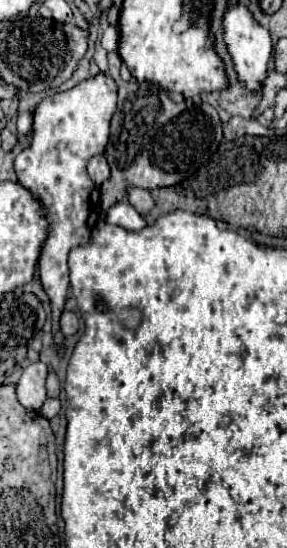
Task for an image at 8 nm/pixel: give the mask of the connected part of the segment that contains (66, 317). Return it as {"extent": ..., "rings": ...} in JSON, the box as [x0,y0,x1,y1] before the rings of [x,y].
{"extent":[60,310,78,336],"rings":[[[64,310],[64,312],[62,312],[62,318],[60,318],[60,326],[62,326],[64,336],[76,334],[76,330],[78,330],[78,316],[76,316],[74,312]]]}

